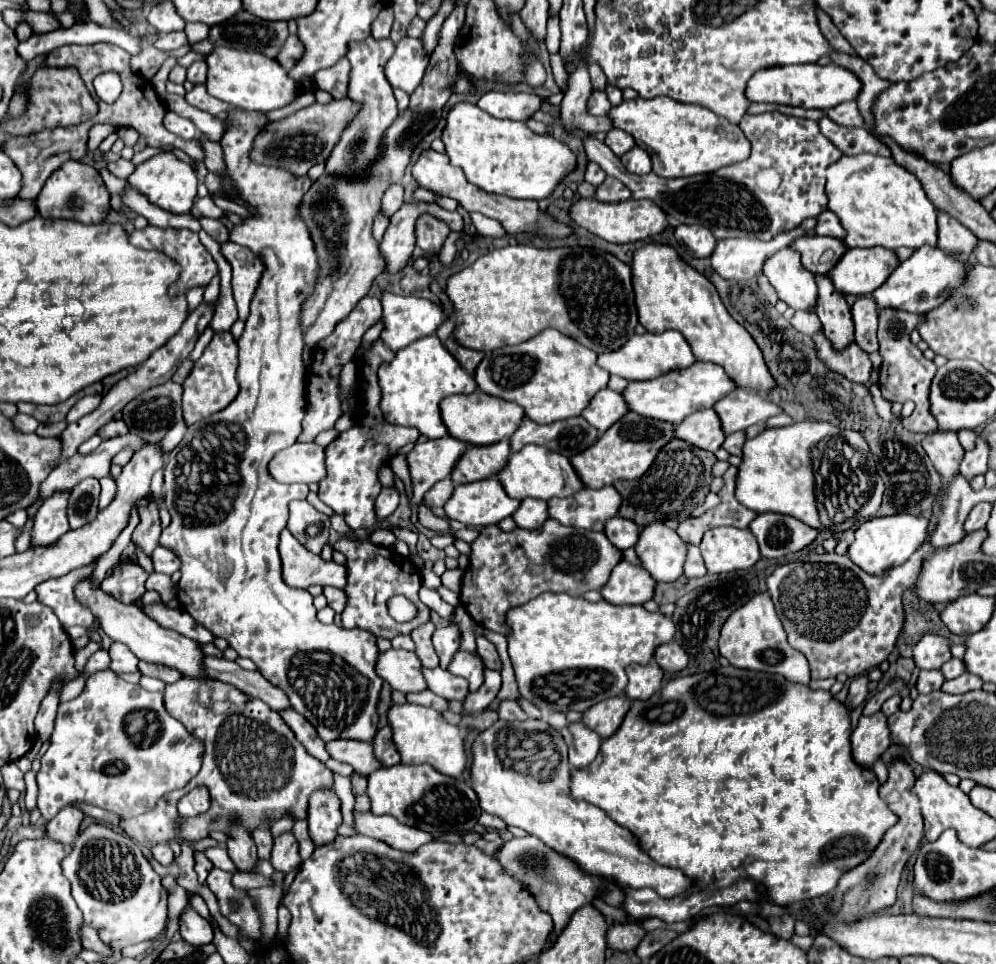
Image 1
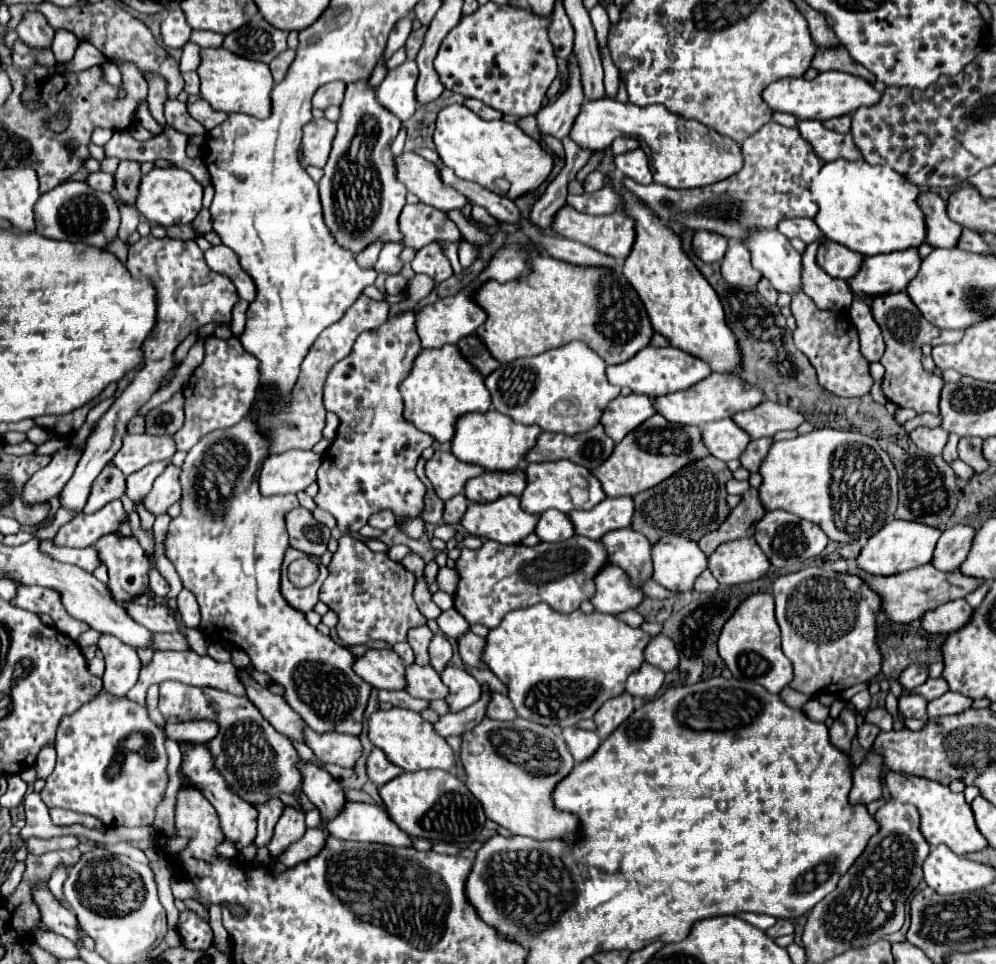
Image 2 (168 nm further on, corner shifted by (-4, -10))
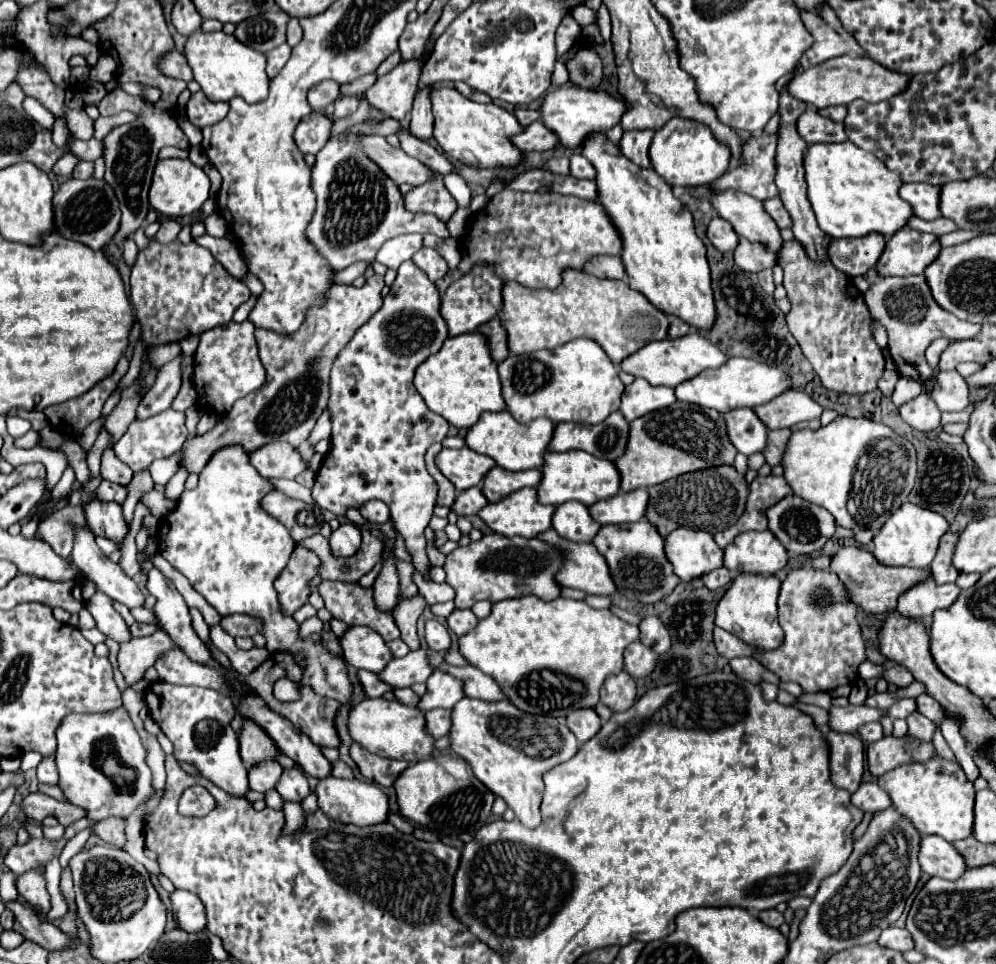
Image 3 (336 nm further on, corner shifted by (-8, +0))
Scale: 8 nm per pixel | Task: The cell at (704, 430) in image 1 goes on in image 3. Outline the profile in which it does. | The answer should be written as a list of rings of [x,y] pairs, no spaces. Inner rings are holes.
[[[752,408],[732,410],[724,414],[724,420],[728,428],[728,438],[732,440],[738,452],[750,456],[766,446],[768,428],[760,422],[760,418],[754,414]]]

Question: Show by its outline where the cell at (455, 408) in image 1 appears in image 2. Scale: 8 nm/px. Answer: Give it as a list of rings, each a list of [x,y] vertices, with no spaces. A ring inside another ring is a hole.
[[[494,410],[486,414],[480,414],[480,412],[468,414],[460,418],[460,422],[456,424],[456,434],[452,438],[452,454],[462,462],[478,464],[490,472],[500,472],[500,468],[494,468],[494,466],[502,466],[502,472],[514,472],[520,468],[526,454],[536,446],[540,432],[542,432],[540,426],[516,424],[506,414],[498,414]]]

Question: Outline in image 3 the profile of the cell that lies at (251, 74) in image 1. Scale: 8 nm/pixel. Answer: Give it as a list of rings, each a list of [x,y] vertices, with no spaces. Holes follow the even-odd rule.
[[[194,32],[188,36],[184,56],[194,72],[194,80],[202,86],[202,92],[208,96],[208,100],[228,102],[234,98],[234,94],[244,98],[248,104],[266,100],[270,84],[266,74],[266,56],[244,46],[234,36],[224,32]]]

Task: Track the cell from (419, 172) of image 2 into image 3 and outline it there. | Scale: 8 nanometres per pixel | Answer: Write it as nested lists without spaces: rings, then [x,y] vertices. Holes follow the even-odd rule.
[[[364,136],[362,138],[364,152],[392,178],[394,184],[424,184],[428,176],[432,176],[430,168],[424,168],[418,160],[412,160],[402,148],[394,148],[382,136]]]

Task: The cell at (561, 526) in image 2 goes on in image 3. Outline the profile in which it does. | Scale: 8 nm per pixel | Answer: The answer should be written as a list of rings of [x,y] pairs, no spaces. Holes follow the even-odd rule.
[[[568,502],[556,508],[556,516],[552,518],[552,528],[566,540],[590,542],[600,530],[600,524],[592,520],[584,504]]]

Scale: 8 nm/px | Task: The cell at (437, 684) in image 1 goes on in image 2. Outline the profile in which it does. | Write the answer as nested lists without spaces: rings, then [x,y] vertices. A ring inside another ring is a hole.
[[[412,664],[404,670],[406,678],[406,692],[414,698],[434,700],[434,698],[446,698],[448,688],[442,684],[438,672],[432,666],[418,666]]]

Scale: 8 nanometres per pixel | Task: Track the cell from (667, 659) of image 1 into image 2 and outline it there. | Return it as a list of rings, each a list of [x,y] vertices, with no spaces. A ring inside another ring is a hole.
[[[654,636],[644,650],[644,660],[658,666],[664,672],[672,672],[678,666],[678,654],[668,636]]]

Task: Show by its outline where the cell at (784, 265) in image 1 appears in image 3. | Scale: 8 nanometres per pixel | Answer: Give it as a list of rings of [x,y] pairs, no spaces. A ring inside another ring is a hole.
[[[718,192],[710,198],[718,214],[732,224],[738,236],[760,242],[766,248],[772,248],[772,252],[780,254],[780,248],[784,244],[780,236],[780,228],[776,222],[764,212],[764,206],[760,200],[742,194],[742,192]]]

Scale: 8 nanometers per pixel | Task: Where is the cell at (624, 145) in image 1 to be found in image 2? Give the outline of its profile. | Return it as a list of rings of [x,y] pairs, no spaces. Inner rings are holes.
[[[616,138],[614,142],[612,142],[612,154],[616,156],[616,154],[624,154],[624,152],[628,152],[628,150],[634,150],[634,148],[638,148],[640,146],[640,142],[636,140],[636,138]]]

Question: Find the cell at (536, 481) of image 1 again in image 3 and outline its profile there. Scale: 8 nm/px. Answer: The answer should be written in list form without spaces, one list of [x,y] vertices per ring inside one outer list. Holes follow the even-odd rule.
[[[546,452],[544,454],[544,468],[542,468],[542,480],[536,486],[538,492],[538,500],[540,504],[552,504],[552,506],[560,506],[568,500],[574,498],[584,498],[578,500],[584,506],[590,506],[598,500],[610,498],[614,494],[618,494],[620,490],[620,476],[616,466],[610,460],[600,460],[588,452]]]

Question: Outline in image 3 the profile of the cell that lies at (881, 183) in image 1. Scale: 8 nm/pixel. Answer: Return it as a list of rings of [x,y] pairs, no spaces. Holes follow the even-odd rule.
[[[852,142],[808,146],[804,154],[804,170],[808,182],[808,198],[818,218],[818,226],[832,238],[860,238],[860,236],[868,236],[870,232],[890,238],[900,228],[906,228],[908,220],[914,216],[912,206],[906,204],[906,200],[902,200],[898,194],[902,184],[900,174],[888,170],[882,160],[878,160],[870,152],[864,152],[862,148],[856,148],[856,144]]]

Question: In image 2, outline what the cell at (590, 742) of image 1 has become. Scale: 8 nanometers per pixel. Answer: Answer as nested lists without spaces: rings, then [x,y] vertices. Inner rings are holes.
[[[570,726],[570,728],[564,728],[562,730],[562,736],[570,748],[570,754],[574,756],[576,762],[582,762],[586,758],[590,758],[598,746],[600,746],[600,738],[590,732],[590,730],[582,730],[582,728],[576,728],[576,726]]]

